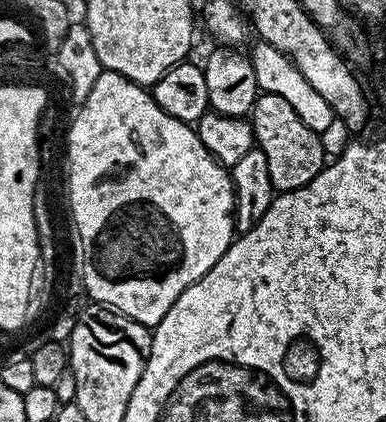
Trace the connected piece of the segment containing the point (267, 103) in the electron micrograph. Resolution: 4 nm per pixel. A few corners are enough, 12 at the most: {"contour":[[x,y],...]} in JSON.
{"contour":[[259,94],[254,142],[275,192],[328,162],[323,136],[282,97]]}

